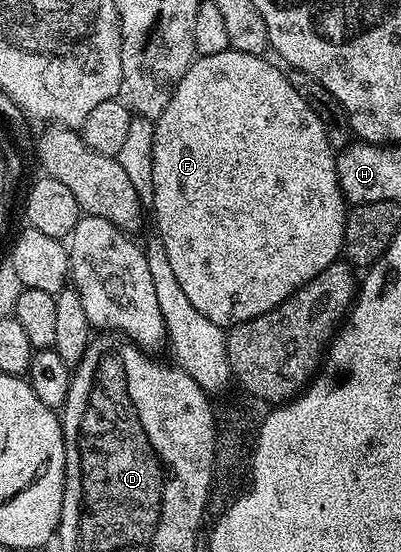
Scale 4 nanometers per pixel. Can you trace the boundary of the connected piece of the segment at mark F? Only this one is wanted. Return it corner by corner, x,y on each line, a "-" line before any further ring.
231,49
216,52
216,56
195,57
194,61
190,63
190,67
184,72
180,84
176,84
176,92
172,92
172,100
168,100
168,108
164,108
164,112
154,122
154,143
152,144
152,196
154,201
152,209
154,209
154,222
158,225
157,237
162,239
164,248
168,252
168,264
172,264
172,272
176,272
176,284
180,284
180,288
184,288
184,296
188,296
189,302
202,315
208,316
208,320
212,320
212,324
223,328
238,326
241,322
247,322
272,308
276,308
289,294
296,292
304,284
308,284
308,280
312,280
320,272
324,272
324,268
328,268
328,264
339,261
342,254
348,203
342,197
342,189
336,176
336,152
328,144
328,136
324,124
320,124
320,116
316,116
316,112
312,112
312,108
308,108
308,104
304,104
304,96
300,96
300,92
296,92
296,88
292,88
289,77
285,73
281,74
272,63
265,62
266,60
265,57
256,54
245,54
239,50

